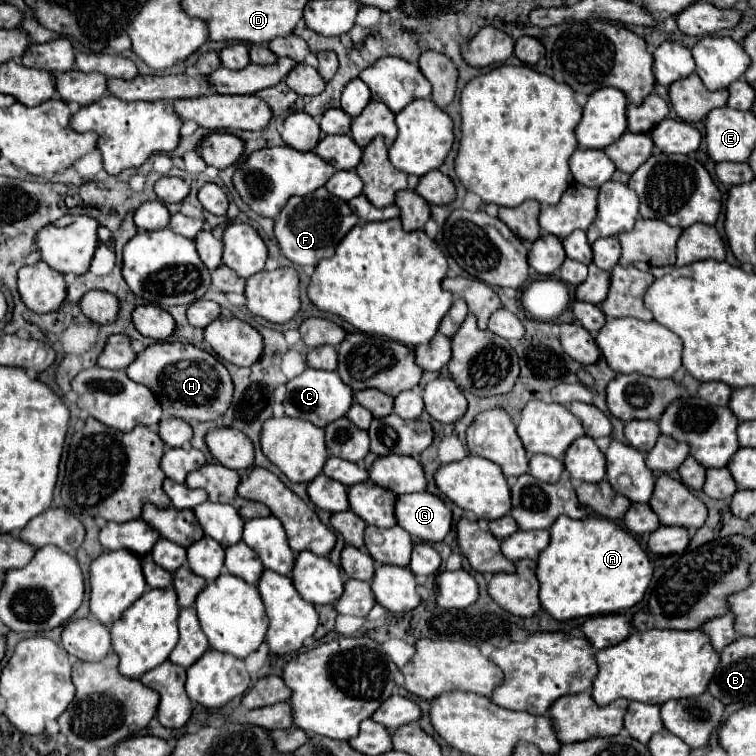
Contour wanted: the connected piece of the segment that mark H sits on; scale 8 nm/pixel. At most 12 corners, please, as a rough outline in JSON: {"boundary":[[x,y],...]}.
{"boundary":[[159,341],[125,369],[171,417],[219,419],[225,365],[193,343]]}

